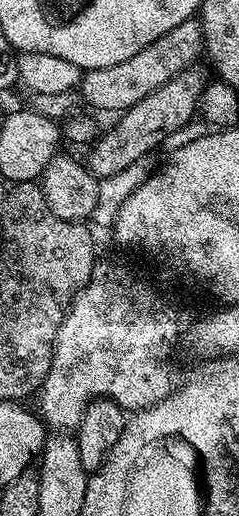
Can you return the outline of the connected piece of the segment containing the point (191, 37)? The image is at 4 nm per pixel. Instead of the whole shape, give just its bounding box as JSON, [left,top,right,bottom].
[78,17,206,110]

